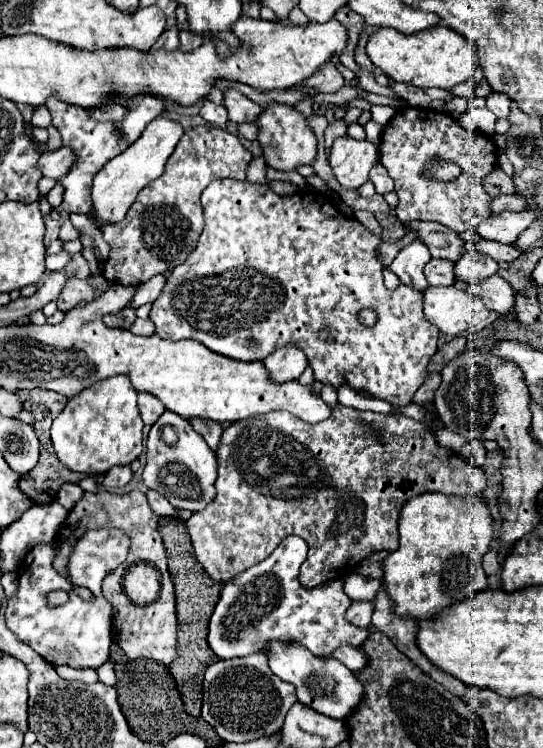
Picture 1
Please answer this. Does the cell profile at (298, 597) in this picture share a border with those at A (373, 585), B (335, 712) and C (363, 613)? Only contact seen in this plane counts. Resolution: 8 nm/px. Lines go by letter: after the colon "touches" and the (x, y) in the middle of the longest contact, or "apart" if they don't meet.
A: touches (345, 591)
B: touches (299, 644)
C: touches (348, 620)

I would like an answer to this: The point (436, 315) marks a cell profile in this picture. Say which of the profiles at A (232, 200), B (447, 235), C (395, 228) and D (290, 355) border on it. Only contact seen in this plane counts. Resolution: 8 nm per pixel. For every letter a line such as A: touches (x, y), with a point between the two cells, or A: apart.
A: touches (425, 315)
B: apart
C: apart
D: apart

